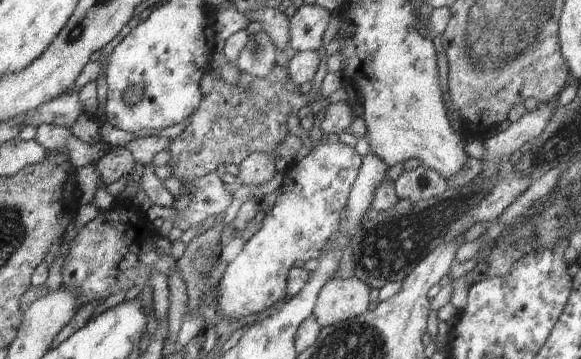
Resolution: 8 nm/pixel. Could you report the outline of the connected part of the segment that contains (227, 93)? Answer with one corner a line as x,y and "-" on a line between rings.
276,65
265,77
255,77
242,72
242,81
238,85
228,84
223,78
215,81
211,93
201,100
199,107
191,114
184,131
173,138
166,150
171,154
168,166
172,168
172,176
182,183
214,173
220,164
242,164
252,153
263,152
274,158
275,148
289,133
287,126
288,114
297,114
300,108
311,102
311,94
298,93
298,86
292,82
288,71

